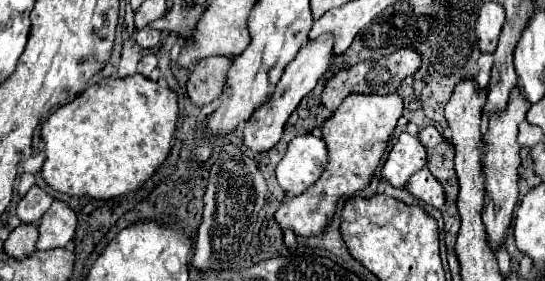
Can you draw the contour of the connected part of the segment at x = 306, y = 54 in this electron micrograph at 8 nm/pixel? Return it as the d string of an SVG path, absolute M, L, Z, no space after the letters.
M320 35L320 39L314 39L314 41L308 41L300 51L298 55L292 59L292 63L288 63L288 67L284 69L284 75L280 77L280 81L276 83L276 91L272 93L272 99L268 99L268 103L264 103L262 107L258 107L254 113L252 113L252 119L246 121L244 125L244 143L248 149L252 149L254 153L260 153L260 151L268 151L272 149L280 137L282 137L282 129L284 129L284 123L288 121L290 113L298 107L298 103L316 87L318 79L330 69L330 63L332 63L332 35Z

